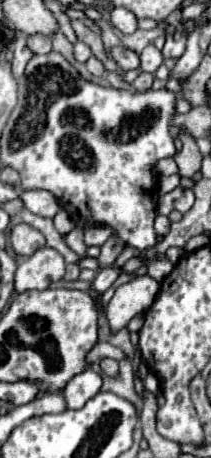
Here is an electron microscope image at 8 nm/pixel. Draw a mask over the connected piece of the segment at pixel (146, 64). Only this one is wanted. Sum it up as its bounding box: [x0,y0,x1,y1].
[139,44,163,74]

